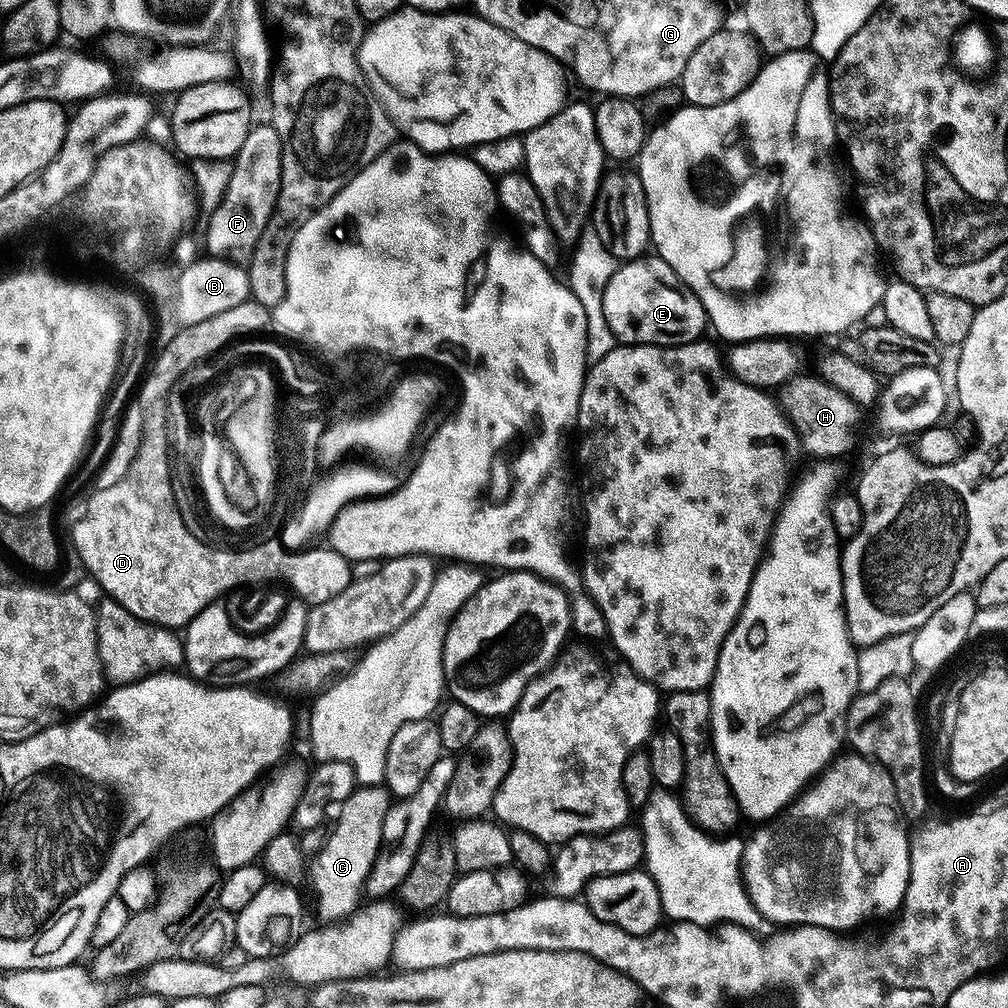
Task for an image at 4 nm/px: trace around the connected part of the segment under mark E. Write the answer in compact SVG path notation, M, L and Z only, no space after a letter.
M649 254L639 258L629 259L617 267L614 278L604 291L602 310L606 314L606 322L610 330L616 335L620 344L653 344L663 348L673 348L679 344L694 344L706 332L706 317L704 307L699 298L692 293L674 274L674 270L661 256Z

